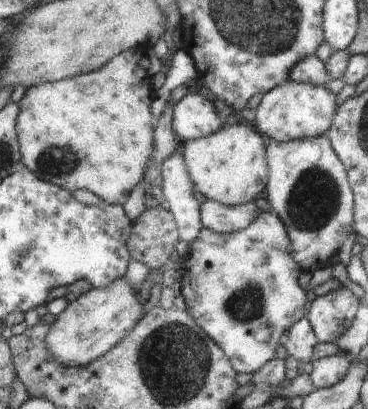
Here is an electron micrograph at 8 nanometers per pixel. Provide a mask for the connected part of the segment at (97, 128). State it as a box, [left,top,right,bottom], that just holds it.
[16,43,153,205]

